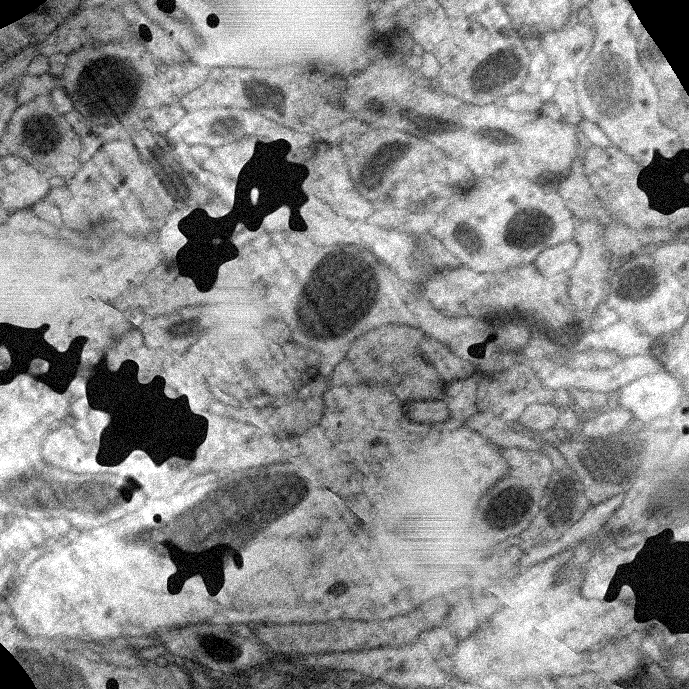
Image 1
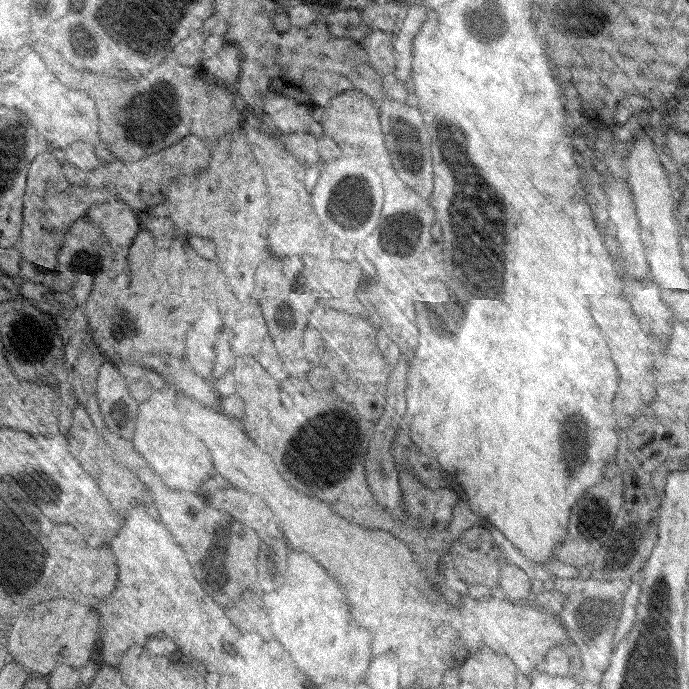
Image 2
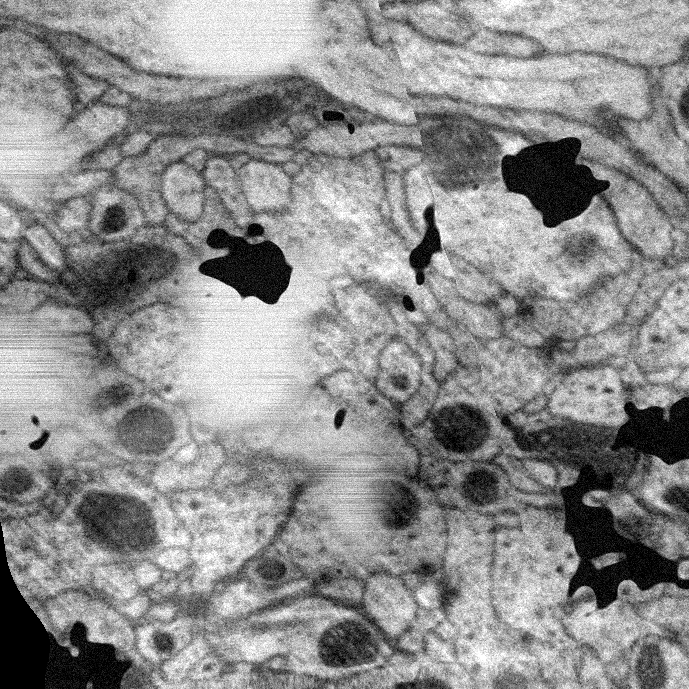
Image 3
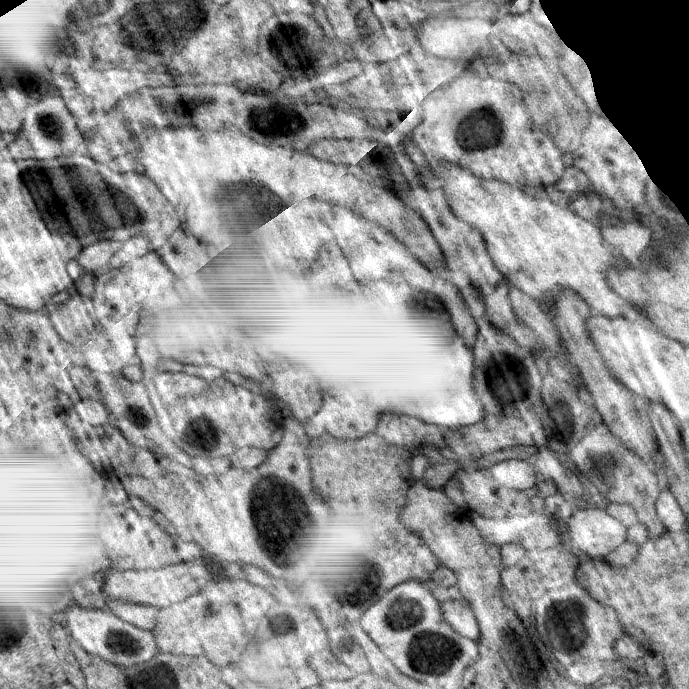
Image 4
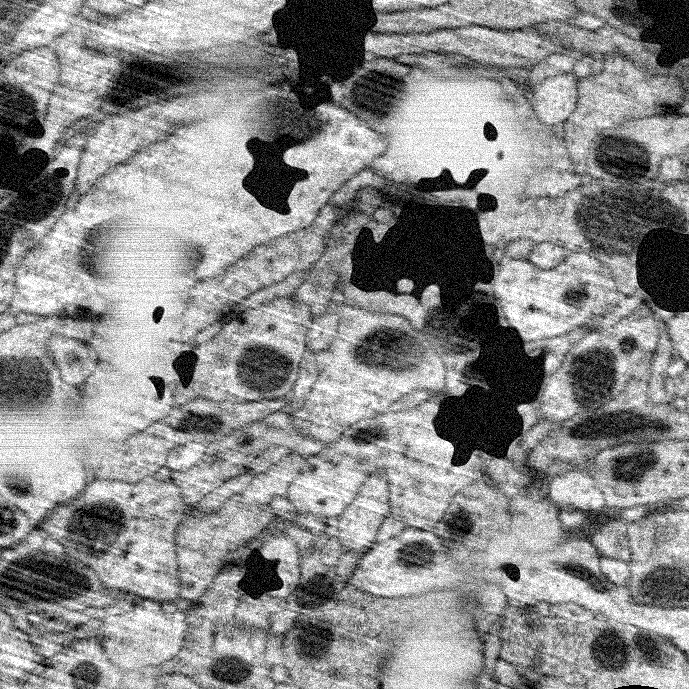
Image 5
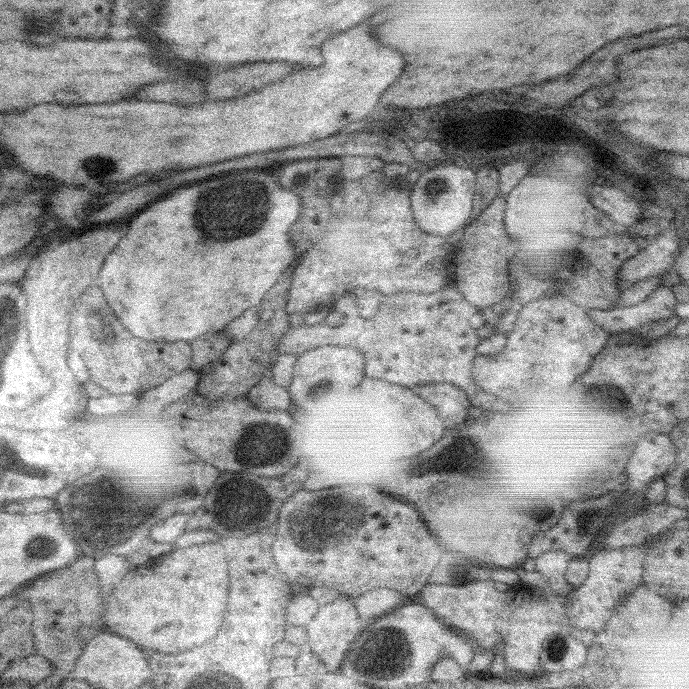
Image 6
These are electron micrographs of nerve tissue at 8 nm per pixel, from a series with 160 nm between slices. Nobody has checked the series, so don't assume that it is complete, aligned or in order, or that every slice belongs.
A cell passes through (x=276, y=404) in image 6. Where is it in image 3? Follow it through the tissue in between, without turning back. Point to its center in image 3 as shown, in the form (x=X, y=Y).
(x=440, y=340)

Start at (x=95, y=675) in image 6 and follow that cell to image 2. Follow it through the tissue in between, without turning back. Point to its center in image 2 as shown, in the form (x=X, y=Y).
(x=120, y=224)

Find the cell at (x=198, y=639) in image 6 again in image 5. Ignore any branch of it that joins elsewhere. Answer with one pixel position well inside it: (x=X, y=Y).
(x=201, y=542)

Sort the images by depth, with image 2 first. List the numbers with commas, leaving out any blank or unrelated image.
2, 1, 4, 5, 3, 6

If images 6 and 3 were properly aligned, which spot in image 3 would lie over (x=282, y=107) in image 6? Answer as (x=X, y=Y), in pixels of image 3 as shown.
(x=416, y=63)

